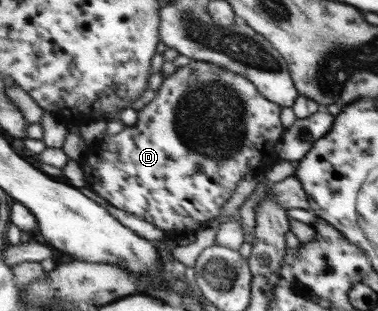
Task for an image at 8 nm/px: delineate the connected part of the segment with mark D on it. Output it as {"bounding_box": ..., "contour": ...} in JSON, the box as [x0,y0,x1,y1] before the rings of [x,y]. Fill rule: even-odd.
{"bounding_box":[86,60,286,231],"contour":[[[190,60],[187,65],[176,69],[170,76],[164,78],[163,83],[156,91],[156,96],[137,111],[137,121],[133,125],[123,128],[115,135],[108,135],[102,140],[99,146],[98,161],[89,162],[86,165],[88,174],[87,190],[91,194],[98,194],[108,200],[114,207],[134,214],[163,231],[196,230],[196,228],[200,228],[198,224],[216,218],[220,208],[232,198],[234,190],[238,188],[238,182],[242,182],[248,172],[259,170],[260,173],[265,174],[272,164],[276,164],[281,159],[277,146],[286,131],[282,126],[282,120],[280,120],[282,118],[282,108],[277,102],[267,99],[249,78],[226,67],[214,66],[213,63],[204,61]]]}

